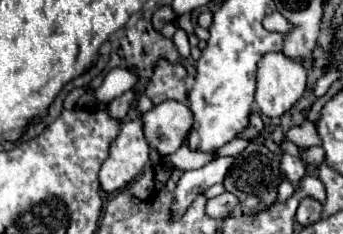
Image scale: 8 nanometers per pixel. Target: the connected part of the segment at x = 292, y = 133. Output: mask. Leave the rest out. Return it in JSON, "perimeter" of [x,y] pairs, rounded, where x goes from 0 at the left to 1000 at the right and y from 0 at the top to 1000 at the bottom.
{"perimeter":[[[886,513],[869,538],[845,547],[834,564],[834,590],[845,607],[915,607],[915,615],[933,615],[933,590],[921,573],[921,547],[915,547],[915,530],[904,530],[904,513]]]}

